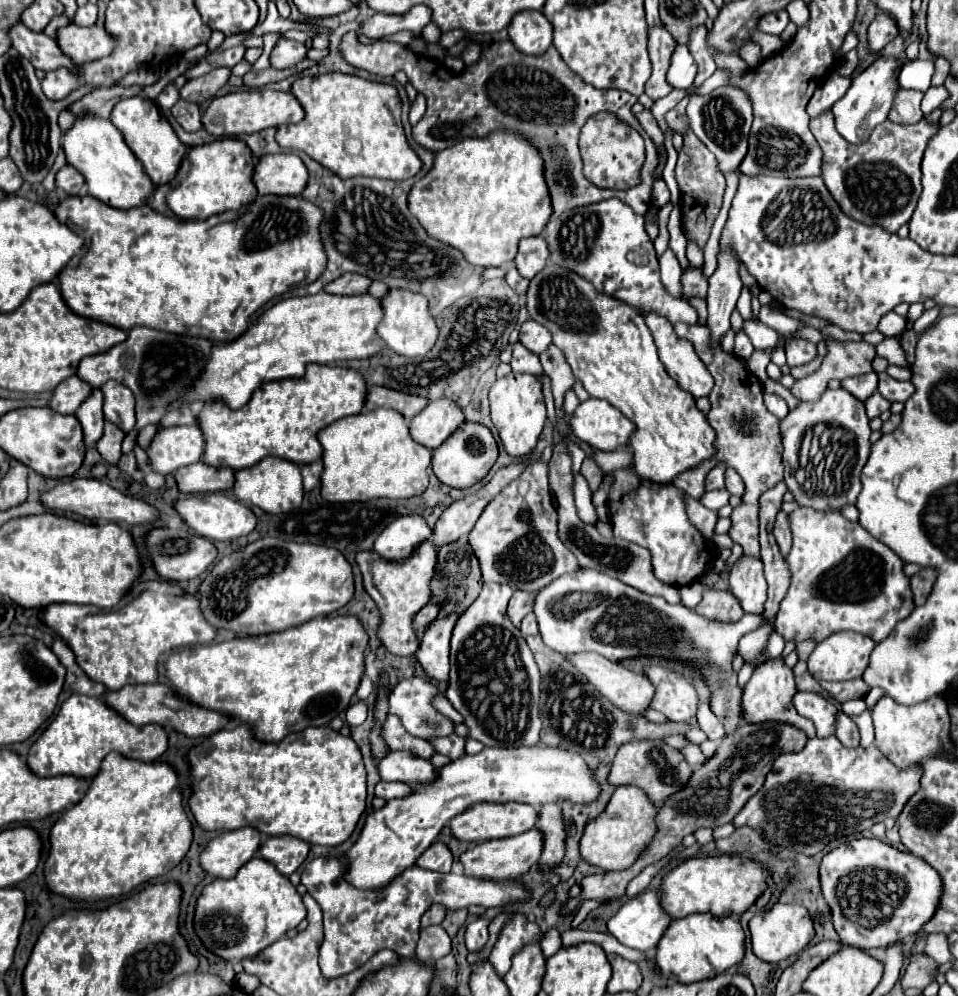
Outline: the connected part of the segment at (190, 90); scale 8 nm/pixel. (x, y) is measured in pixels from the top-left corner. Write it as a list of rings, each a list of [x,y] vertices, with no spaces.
[[[220,67],[210,71],[208,75],[188,79],[186,85],[180,89],[180,99],[202,105],[204,101],[210,101],[216,95],[216,91],[228,81],[228,77],[230,77],[230,69]]]

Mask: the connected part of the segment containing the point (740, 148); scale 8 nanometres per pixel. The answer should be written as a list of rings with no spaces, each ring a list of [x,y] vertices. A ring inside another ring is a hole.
[[[712,91],[710,95],[690,95],[690,103],[686,107],[686,115],[690,119],[692,133],[716,155],[720,163],[720,171],[738,171],[744,153],[748,151],[748,133],[752,125],[752,105],[744,93],[734,91]]]

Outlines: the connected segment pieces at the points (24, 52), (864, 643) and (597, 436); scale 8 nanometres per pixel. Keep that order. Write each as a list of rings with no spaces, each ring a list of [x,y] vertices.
[[[16,23],[10,27],[8,37],[12,47],[22,57],[26,57],[34,65],[34,69],[42,69],[42,71],[52,71],[58,67],[76,69],[76,65],[72,65],[72,61],[68,61],[64,53],[60,53],[60,47],[56,45],[56,41],[46,37],[44,33],[34,33],[26,25]]]
[[[840,631],[816,645],[808,657],[808,673],[816,681],[846,681],[840,677],[862,677],[874,641],[856,633]]]
[[[588,399],[580,403],[570,419],[570,425],[574,435],[596,451],[616,451],[618,447],[630,447],[630,435],[636,429],[634,423],[618,409],[600,399]]]

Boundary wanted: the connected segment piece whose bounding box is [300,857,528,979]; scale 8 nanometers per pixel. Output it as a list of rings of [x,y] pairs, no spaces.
[[[316,857],[304,867],[300,877],[300,883],[324,911],[320,971],[326,979],[336,979],[352,973],[380,949],[392,949],[400,957],[412,957],[418,941],[420,917],[432,905],[442,905],[448,911],[464,909],[470,905],[504,907],[506,903],[522,901],[528,895],[528,891],[516,881],[512,881],[512,885],[496,885],[494,881],[476,881],[474,877],[464,877],[460,862],[456,866],[453,863],[448,875],[432,873],[412,865],[382,889],[358,889],[344,879],[344,871],[346,863],[342,859]]]

